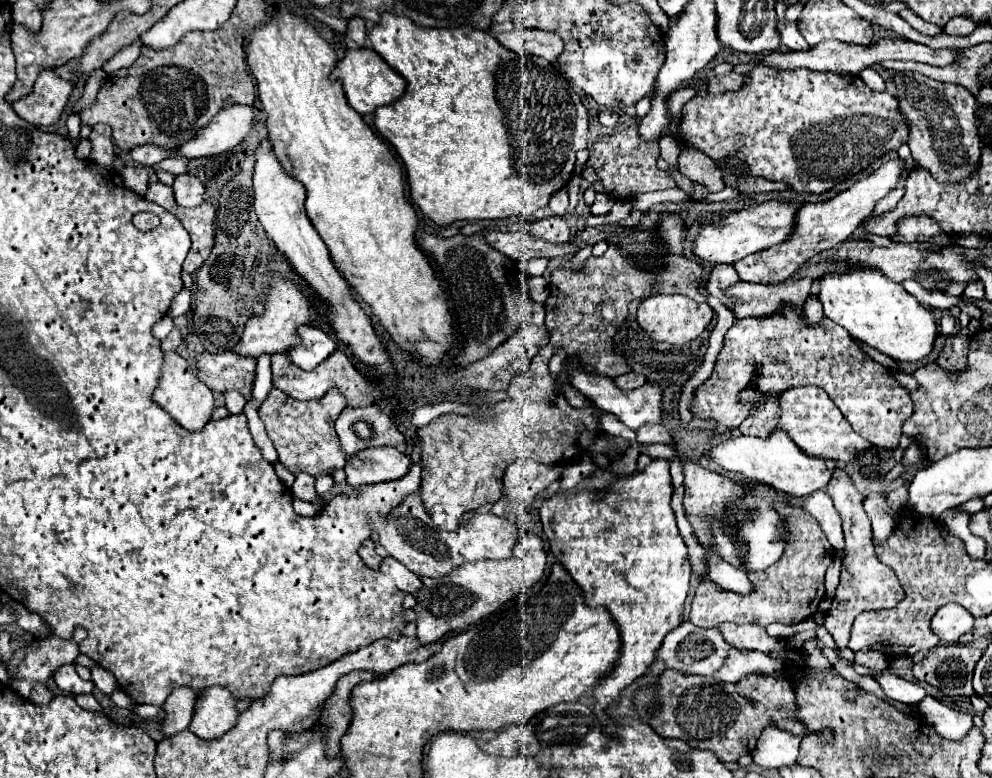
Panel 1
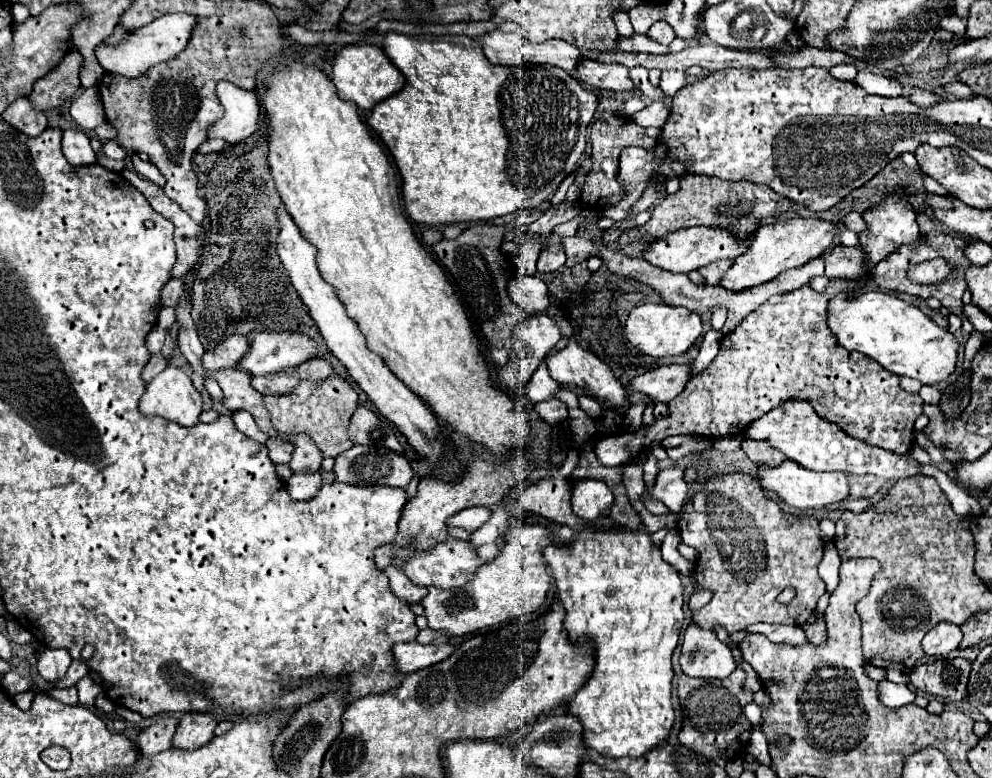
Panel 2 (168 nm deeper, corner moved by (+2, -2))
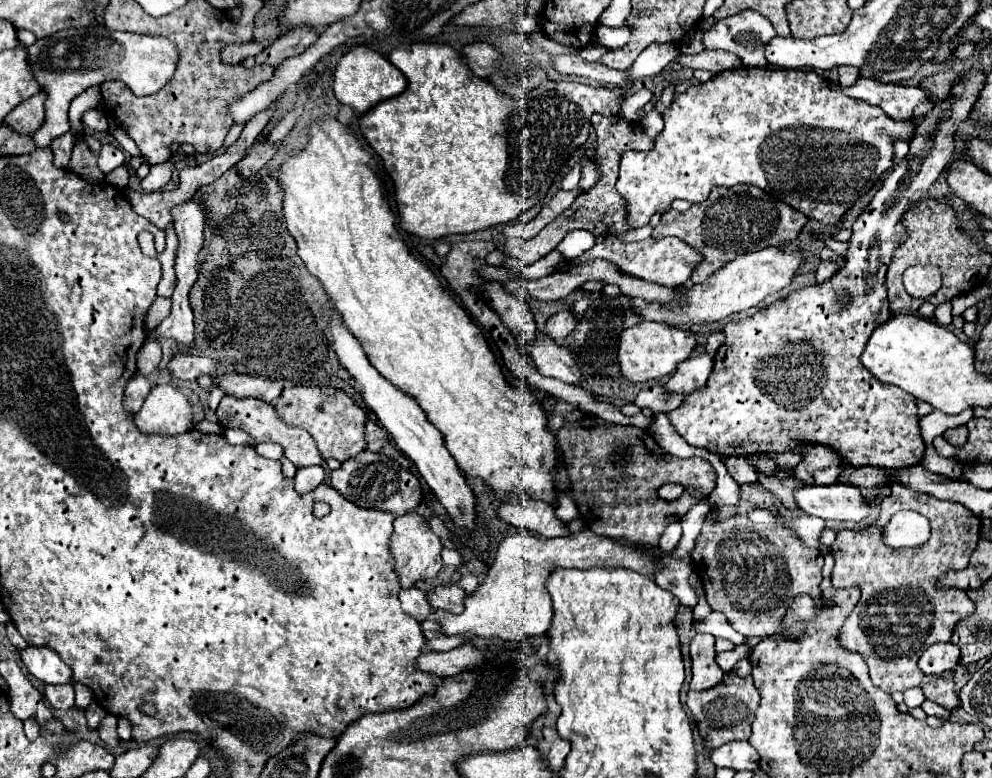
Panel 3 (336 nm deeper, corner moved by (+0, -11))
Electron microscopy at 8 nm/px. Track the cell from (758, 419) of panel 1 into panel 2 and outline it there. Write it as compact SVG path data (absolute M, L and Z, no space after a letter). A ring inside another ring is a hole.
M744 440L742 442L742 448L746 452L746 456L754 462L754 464L766 464L766 466L778 466L787 458L780 452L780 450L774 450L768 442L764 440Z

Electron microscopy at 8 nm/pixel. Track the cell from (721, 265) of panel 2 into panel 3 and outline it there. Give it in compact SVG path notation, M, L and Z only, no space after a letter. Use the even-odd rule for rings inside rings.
M736 185L732 189L714 187L710 191L710 197L702 203L692 205L688 211L666 211L654 227L652 237L678 237L690 247L696 247L696 251L702 253L702 261L692 271L692 283L704 283L714 271L730 263L732 259L764 249L764 247L784 247L786 243L796 241L802 227L806 225L808 217L790 207L788 203L768 195L766 191L754 187L754 185Z

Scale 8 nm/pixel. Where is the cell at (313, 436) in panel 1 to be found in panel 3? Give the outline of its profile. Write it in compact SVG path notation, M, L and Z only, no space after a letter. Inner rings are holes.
M292 387L284 389L278 403L274 405L278 415L294 427L300 427L312 435L312 439L318 445L318 451L324 459L338 459L346 461L360 451L366 449L364 439L364 427L366 427L366 413L342 391L330 389L330 387Z

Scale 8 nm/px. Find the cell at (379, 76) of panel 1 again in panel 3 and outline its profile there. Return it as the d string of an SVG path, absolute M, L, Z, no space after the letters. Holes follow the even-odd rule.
M352 47L348 53L342 55L338 67L334 71L334 95L340 103L352 107L358 113L366 113L376 103L400 95L406 89L406 77L380 53L372 51L370 47Z

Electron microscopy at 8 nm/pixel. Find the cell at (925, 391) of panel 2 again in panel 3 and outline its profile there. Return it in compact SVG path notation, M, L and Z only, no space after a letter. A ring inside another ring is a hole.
M966 409L960 415L946 415L942 411L932 411L930 415L920 419L920 429L922 429L922 439L926 445L932 445L932 439L936 435L944 435L948 429L956 429L960 425L966 425L972 419L972 409Z

